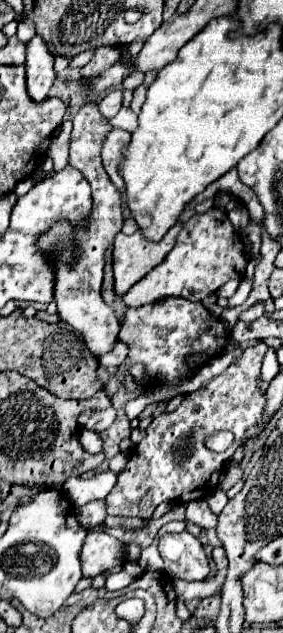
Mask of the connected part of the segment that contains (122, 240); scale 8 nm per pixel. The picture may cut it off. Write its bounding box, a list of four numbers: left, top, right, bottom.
[113,222,181,296]

